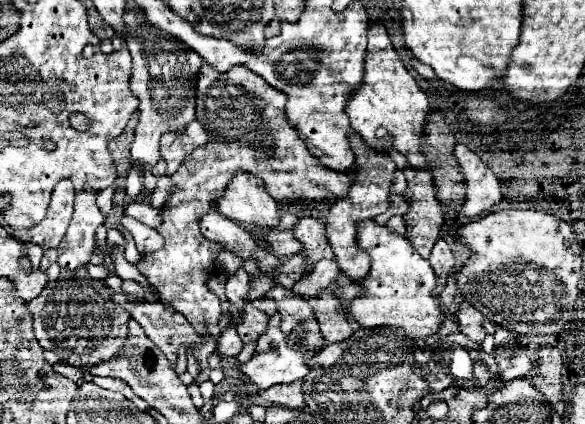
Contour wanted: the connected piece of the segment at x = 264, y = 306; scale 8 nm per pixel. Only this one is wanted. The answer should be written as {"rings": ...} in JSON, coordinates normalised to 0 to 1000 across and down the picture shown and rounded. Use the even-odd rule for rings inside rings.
{"rings":[[[441,700],[441,705],[434,705],[434,710],[431,710],[431,719],[434,719],[441,733],[455,738],[458,748],[472,738],[472,715],[468,715],[468,705],[458,705],[458,700]]]}

